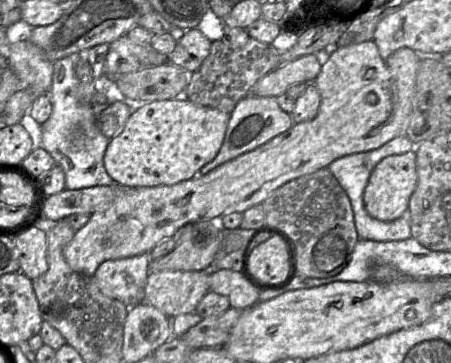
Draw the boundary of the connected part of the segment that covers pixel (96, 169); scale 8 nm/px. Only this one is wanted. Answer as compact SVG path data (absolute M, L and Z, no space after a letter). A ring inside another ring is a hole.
M67 56L53 62L53 78L48 96L52 104L50 117L41 124L40 146L54 159L65 173L65 189L76 190L93 186L114 184L104 167L104 154L109 138L104 136L97 125L99 110L92 104L81 103L81 82L75 75L74 56ZM74 129L82 129L86 135L84 148L76 148L70 142Z

